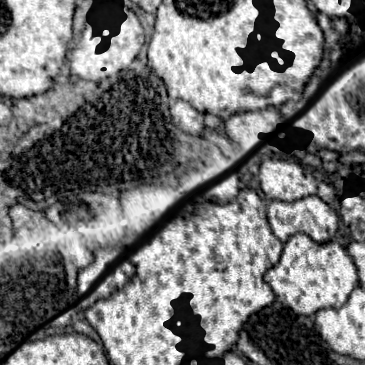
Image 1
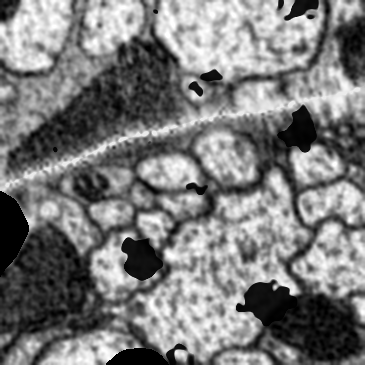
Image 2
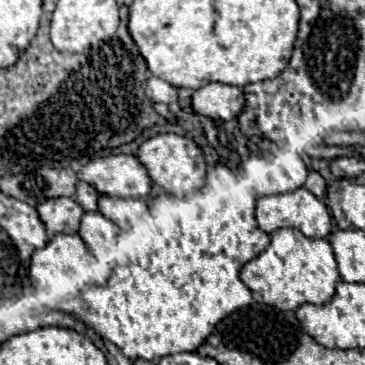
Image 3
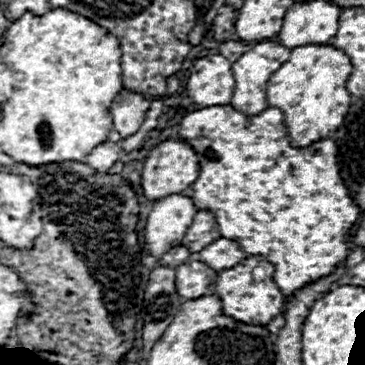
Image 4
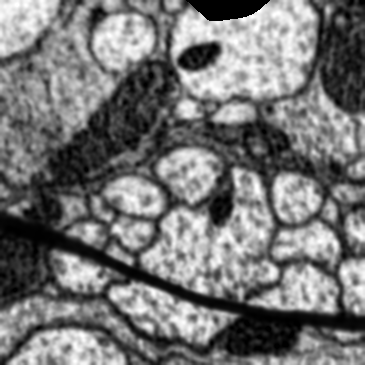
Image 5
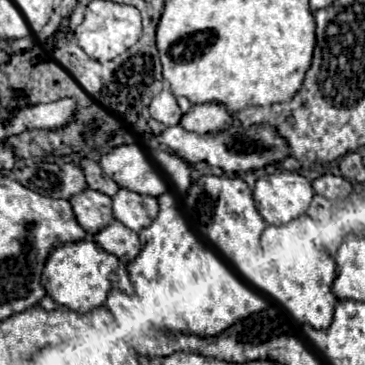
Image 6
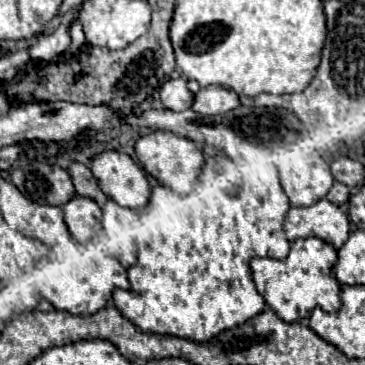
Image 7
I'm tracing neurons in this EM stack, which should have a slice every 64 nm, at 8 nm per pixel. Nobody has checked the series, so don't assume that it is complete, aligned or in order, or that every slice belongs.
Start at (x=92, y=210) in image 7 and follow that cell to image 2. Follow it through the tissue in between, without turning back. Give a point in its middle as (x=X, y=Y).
(x=107, y=213)

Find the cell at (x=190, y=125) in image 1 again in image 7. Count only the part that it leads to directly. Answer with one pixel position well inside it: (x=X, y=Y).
(x=175, y=95)

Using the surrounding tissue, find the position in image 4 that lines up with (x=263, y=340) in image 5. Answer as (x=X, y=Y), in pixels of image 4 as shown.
(x=364, y=155)

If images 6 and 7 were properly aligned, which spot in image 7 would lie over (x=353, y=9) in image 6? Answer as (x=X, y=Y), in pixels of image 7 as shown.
(x=360, y=3)

